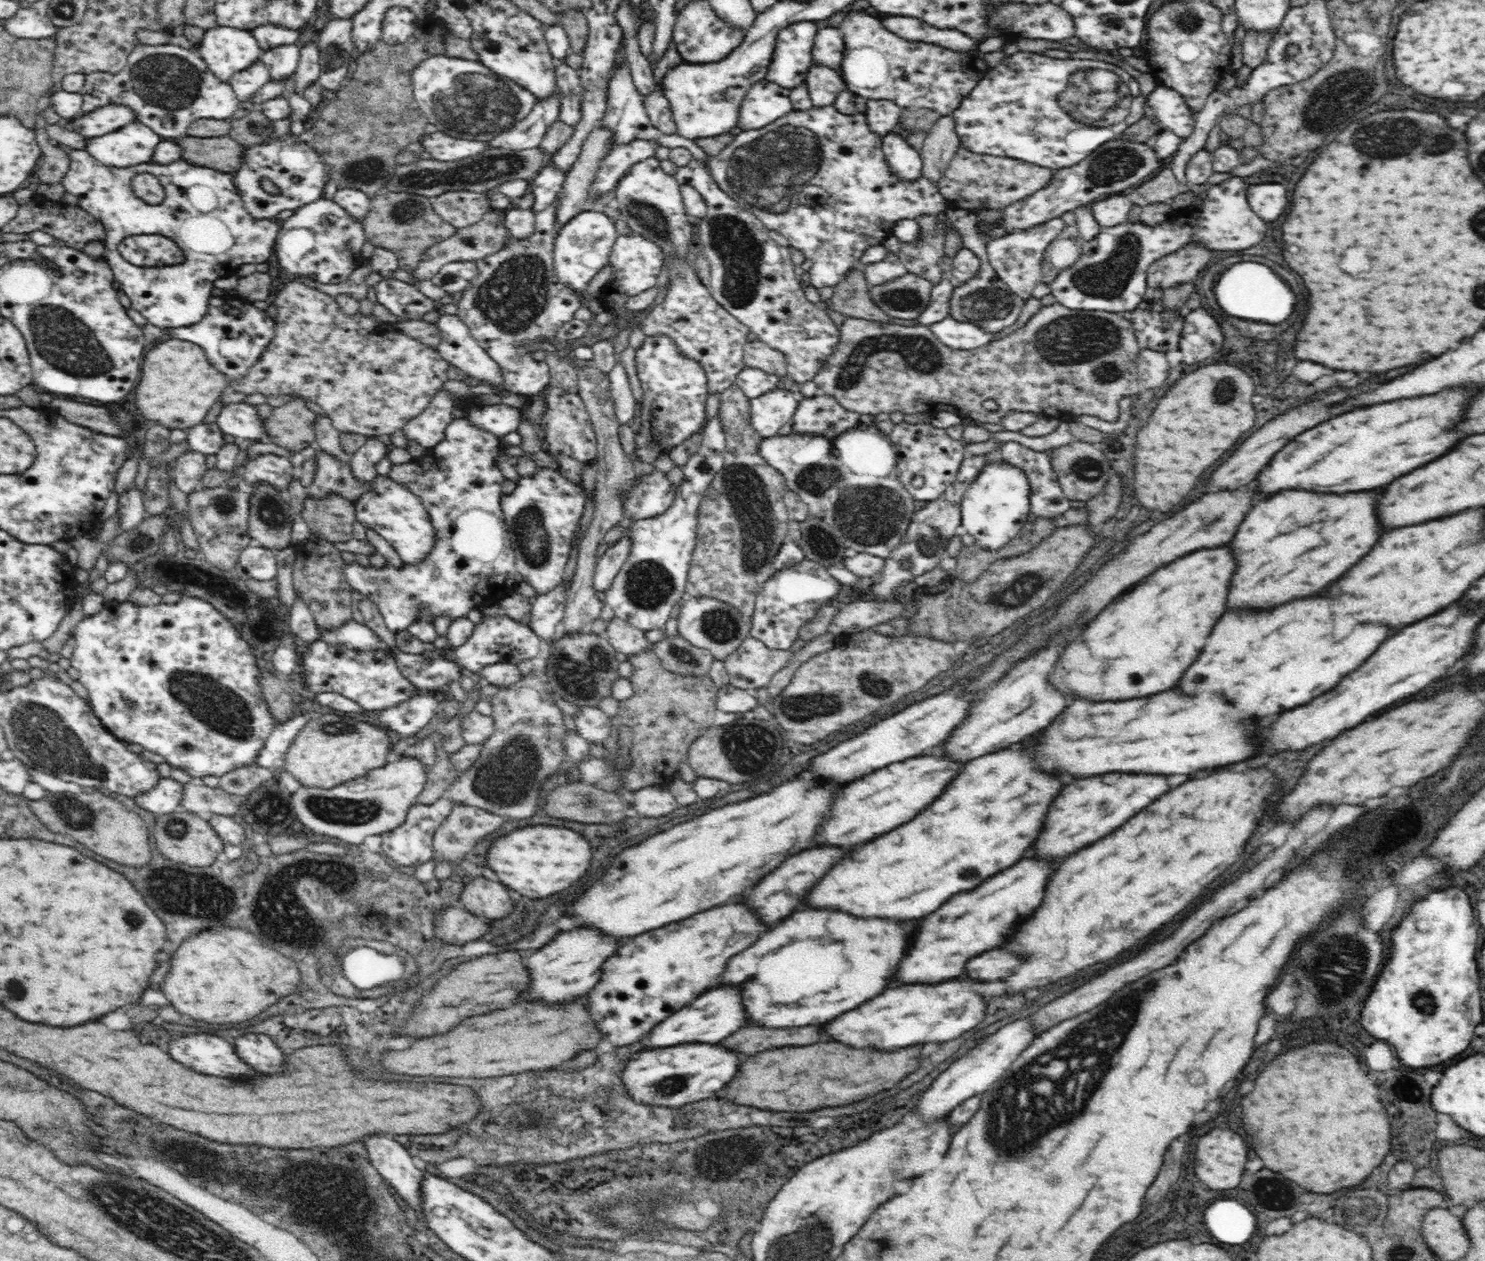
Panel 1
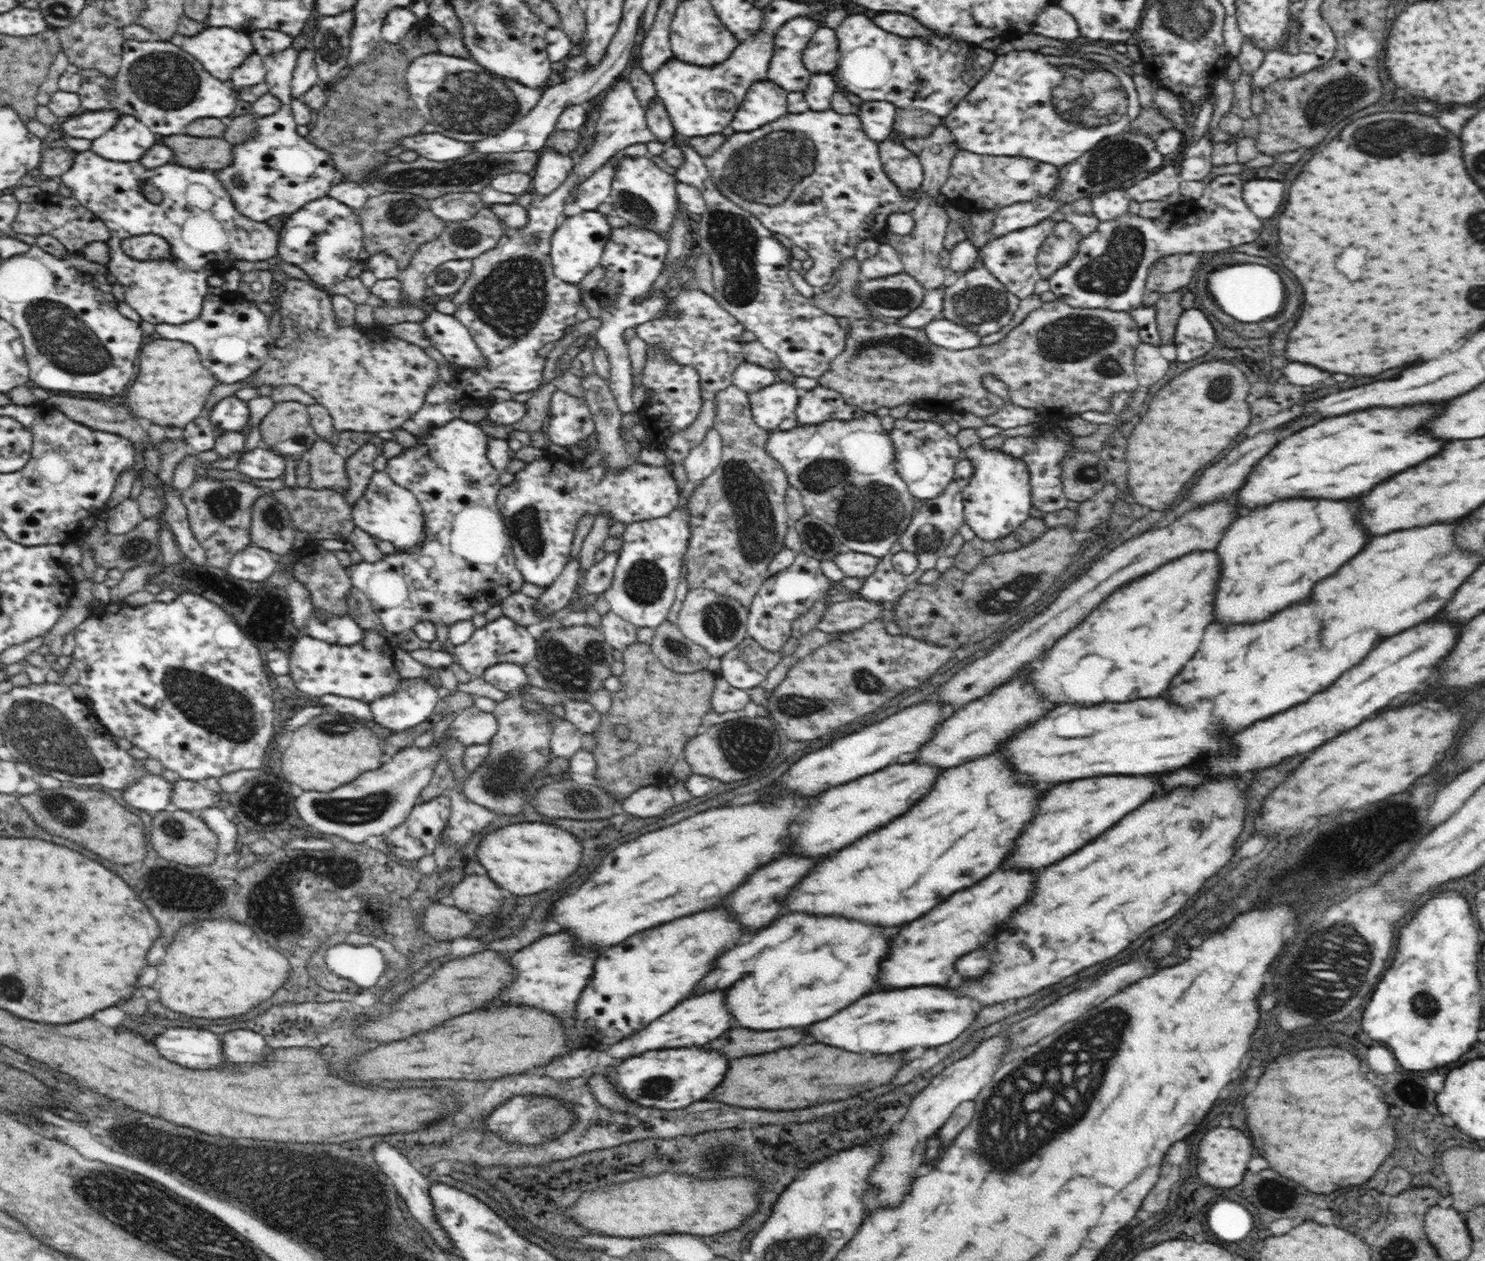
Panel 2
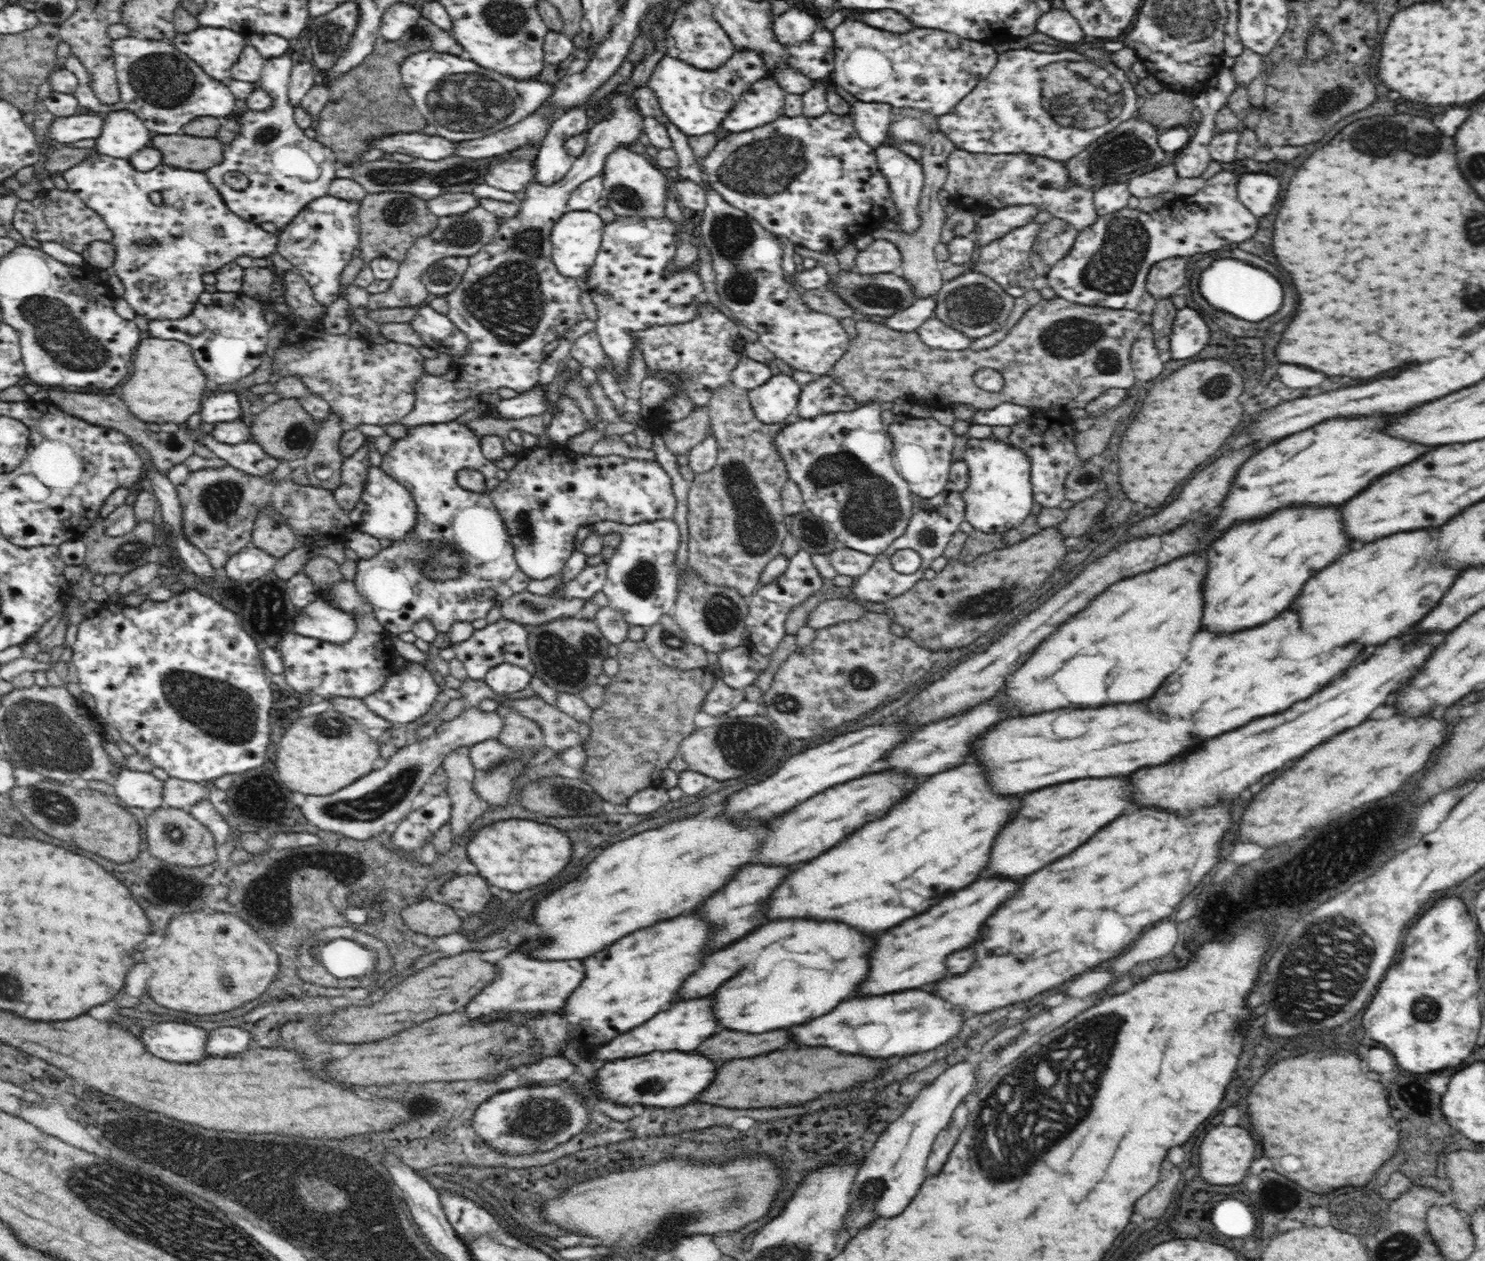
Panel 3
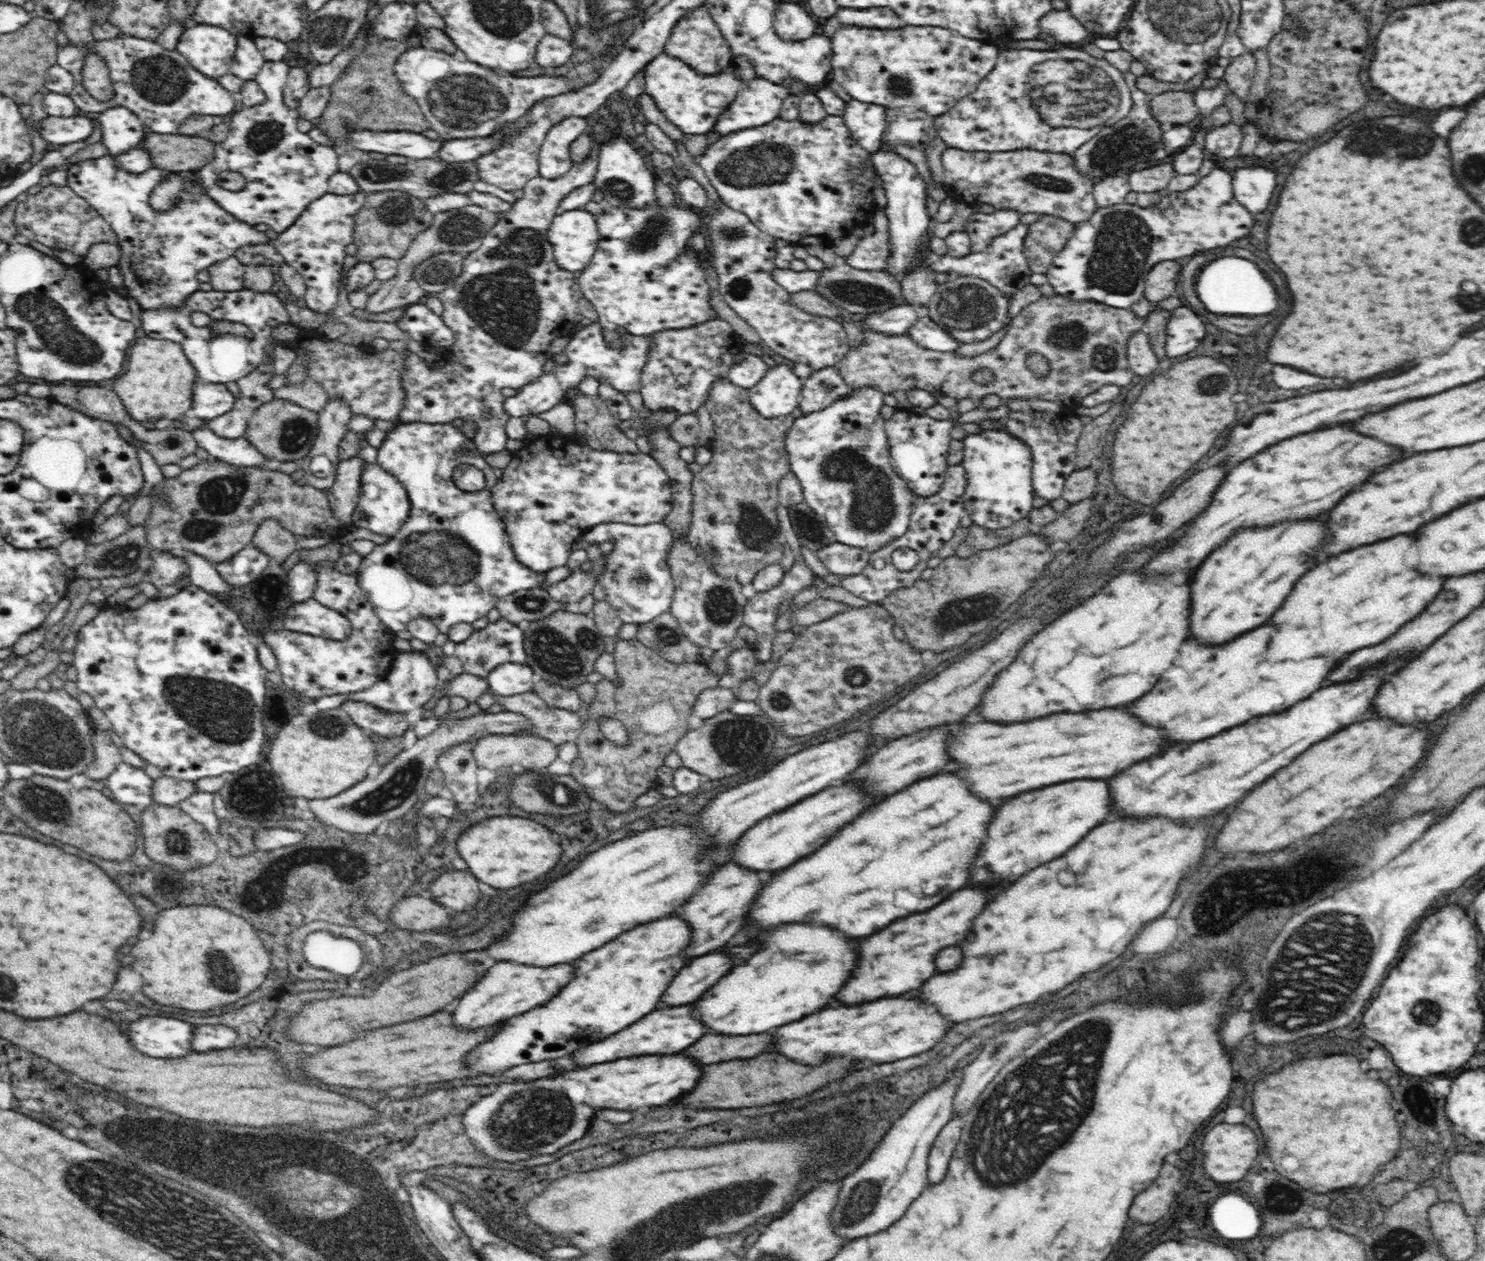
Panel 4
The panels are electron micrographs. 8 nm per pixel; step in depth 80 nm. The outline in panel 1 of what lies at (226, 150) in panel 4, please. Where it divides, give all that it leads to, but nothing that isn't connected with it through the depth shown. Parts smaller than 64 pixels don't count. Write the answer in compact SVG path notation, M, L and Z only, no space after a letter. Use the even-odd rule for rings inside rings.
M278 45L277 47L264 51L261 61L267 68L272 81L292 80L300 58L298 46ZM291 117L271 121L271 131L275 138L260 146L246 147L246 152L242 154L242 168L228 173L233 177L234 187L237 188L247 213L257 220L272 219L283 210L295 211L324 196L324 186L329 179L324 160L310 145L298 143L296 135L291 131L292 121ZM262 180L270 180L278 187L279 193L264 191Z

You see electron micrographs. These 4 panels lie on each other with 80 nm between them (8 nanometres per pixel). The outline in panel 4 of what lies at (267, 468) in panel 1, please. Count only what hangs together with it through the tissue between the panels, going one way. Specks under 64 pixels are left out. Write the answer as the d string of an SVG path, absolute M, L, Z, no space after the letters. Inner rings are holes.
M205 422L192 430L194 440L200 448L208 452L211 459L220 459L234 466L266 466L275 465L269 461L250 441L241 439L223 439Z

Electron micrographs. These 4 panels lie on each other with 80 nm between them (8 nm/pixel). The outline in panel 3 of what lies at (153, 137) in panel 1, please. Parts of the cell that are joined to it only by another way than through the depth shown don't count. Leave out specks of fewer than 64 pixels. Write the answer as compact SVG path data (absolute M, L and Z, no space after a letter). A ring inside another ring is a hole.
M113 111L104 114L106 124L102 133L96 138L95 148L98 153L112 159L128 159L134 152L142 151L150 142L150 131L129 111Z

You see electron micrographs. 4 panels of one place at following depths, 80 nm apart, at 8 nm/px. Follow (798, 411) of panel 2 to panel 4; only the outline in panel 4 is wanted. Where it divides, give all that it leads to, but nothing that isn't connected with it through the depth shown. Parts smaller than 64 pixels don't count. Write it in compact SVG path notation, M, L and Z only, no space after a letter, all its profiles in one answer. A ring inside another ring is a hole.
M836 366L822 368L804 378L799 396L799 408L803 414L822 410L852 389L844 382Z

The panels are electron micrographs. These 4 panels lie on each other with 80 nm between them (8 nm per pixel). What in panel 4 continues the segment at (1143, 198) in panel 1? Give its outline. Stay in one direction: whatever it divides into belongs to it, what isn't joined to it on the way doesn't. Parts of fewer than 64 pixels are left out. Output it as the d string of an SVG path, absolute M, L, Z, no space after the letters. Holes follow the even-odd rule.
M1163 162L1150 168L1134 170L1129 177L1129 185L1134 192L1158 192L1168 186L1176 172L1170 162Z

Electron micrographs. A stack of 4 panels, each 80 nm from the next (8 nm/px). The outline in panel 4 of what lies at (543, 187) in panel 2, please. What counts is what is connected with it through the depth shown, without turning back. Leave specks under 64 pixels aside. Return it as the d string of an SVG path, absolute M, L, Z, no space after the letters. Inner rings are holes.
M566 118L552 126L538 154L539 175L548 180L564 176L573 166L570 146L586 130L585 118Z

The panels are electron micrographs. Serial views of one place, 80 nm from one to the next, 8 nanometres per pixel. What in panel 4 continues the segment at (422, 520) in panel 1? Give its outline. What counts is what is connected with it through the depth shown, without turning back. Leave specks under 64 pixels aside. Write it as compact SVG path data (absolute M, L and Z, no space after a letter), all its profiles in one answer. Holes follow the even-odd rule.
M365 462L362 468L359 501L353 512L353 526L372 530L376 534L394 536L409 518L410 501L402 483L377 462Z

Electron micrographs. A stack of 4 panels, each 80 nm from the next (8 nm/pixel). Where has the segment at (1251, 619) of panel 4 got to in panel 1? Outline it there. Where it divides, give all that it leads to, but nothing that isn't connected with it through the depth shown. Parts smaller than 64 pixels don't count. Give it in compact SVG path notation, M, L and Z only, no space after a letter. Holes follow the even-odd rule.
M1286 490L1268 500L1260 500L1250 510L1246 520L1242 520L1238 534L1234 534L1230 542L1238 544L1238 552L1242 552L1242 572L1238 572L1238 584L1234 584L1230 608L1238 608L1238 604L1286 604L1286 600L1310 596L1338 580L1352 564L1370 552L1384 532L1376 518L1376 498L1378 494L1374 490L1350 492L1342 496Z

